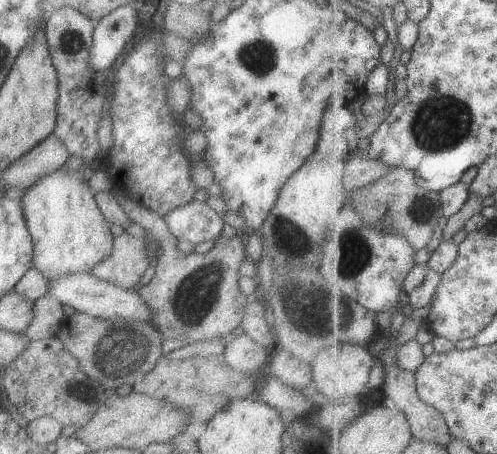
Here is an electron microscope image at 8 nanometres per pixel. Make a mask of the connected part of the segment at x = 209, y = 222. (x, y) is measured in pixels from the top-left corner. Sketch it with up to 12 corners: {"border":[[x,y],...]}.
{"border":[[203,202],[171,209],[165,225],[175,239],[215,240],[224,214]]}

